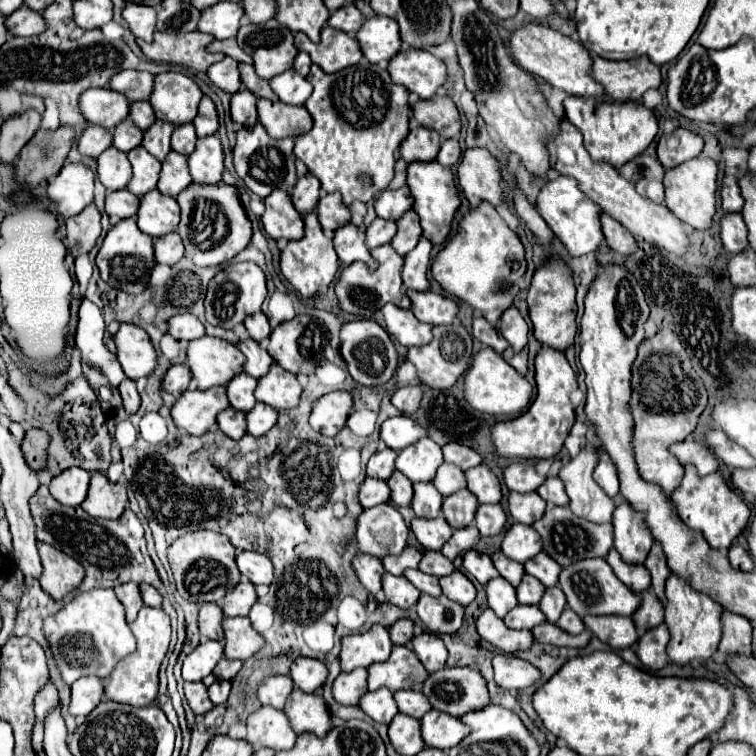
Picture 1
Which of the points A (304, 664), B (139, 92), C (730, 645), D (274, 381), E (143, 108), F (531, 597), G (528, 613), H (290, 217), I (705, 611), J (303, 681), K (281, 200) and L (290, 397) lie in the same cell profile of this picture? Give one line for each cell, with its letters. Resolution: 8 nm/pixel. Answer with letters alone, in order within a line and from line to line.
A J
B
C
D L
E
F
G
H K
I

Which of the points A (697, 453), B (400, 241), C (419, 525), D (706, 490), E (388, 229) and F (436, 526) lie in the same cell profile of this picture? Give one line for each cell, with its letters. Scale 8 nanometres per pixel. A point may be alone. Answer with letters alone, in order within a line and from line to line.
A
B
C F
D
E

